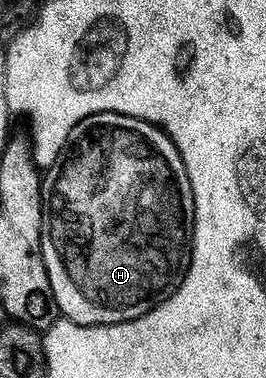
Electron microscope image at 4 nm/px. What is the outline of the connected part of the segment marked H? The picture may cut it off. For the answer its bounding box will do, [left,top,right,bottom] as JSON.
[40,112,194,324]

